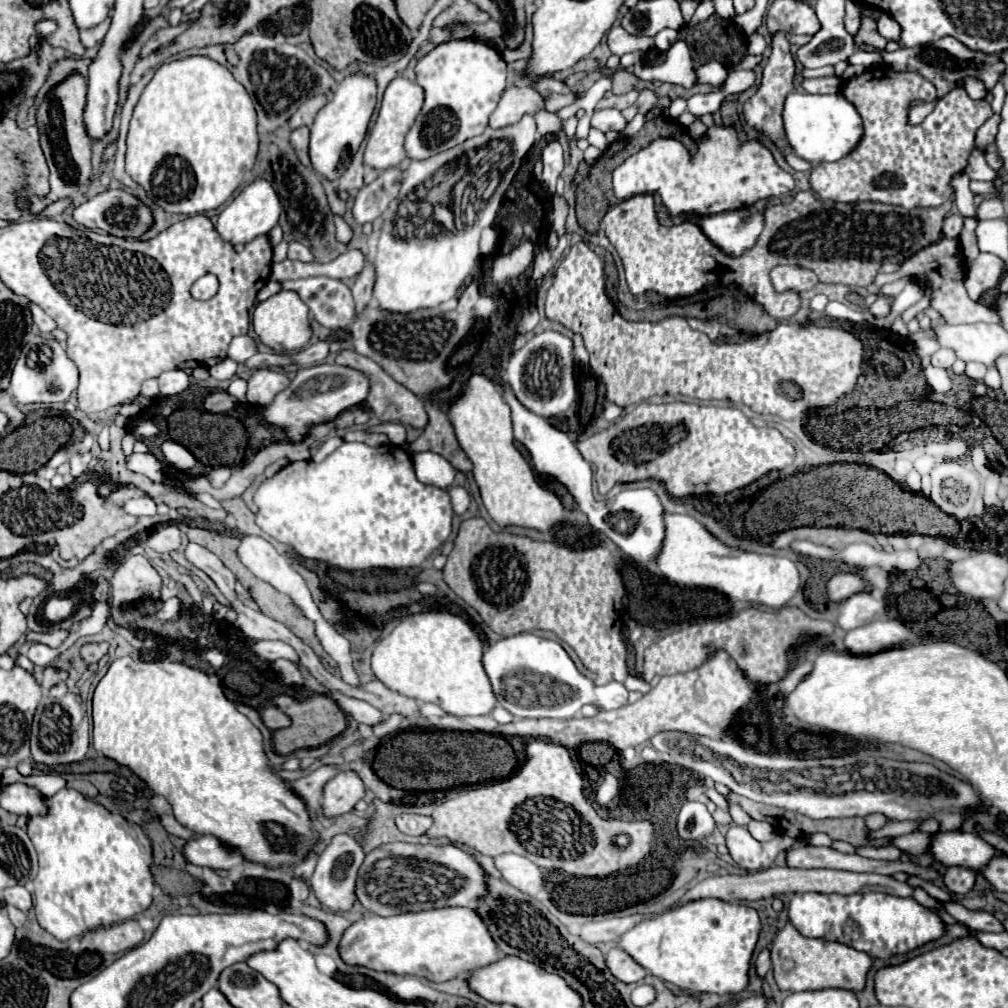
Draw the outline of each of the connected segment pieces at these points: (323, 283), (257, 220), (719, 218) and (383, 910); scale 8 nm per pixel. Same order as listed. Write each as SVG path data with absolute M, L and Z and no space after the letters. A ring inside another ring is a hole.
M317 276L281 282L281 288L297 292L299 298L309 306L313 318L333 332L347 330L357 316L351 290L341 280Z
M255 180L247 188L243 188L229 202L229 206L223 208L215 228L217 228L217 232L221 234L221 238L225 242L229 242L229 244L247 244L247 242L251 242L253 238L257 238L261 234L269 234L277 226L279 214L281 214L281 202L277 198L277 192L273 190L271 182Z
M757 210L753 214L741 212L743 216L733 216L731 212L719 212L701 218L701 228L707 238L719 246L723 252L739 256L747 248L751 248L757 236L763 230L763 212Z
M383 844L369 852L359 868L357 898L367 910L379 916L443 906L469 906L487 896L487 876L485 868L473 856L453 844Z

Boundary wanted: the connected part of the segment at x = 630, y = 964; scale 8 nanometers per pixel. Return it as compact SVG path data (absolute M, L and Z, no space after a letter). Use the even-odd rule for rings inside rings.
M611 948L605 956L607 964L609 964L609 970L613 972L613 976L625 984L631 984L631 982L639 982L645 978L647 970L643 966L639 966L625 950L621 948Z

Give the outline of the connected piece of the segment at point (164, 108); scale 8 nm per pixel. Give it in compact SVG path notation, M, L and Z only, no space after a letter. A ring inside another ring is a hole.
M189 56L189 58L167 62L167 64L163 64L163 66L157 68L153 80L147 84L145 92L141 94L141 98L139 98L135 110L133 110L133 118L131 118L131 126L129 126L129 134L127 134L126 142L125 170L145 190L145 194L149 196L149 200L153 204L161 206L165 212L195 216L195 214L203 214L207 210L215 210L221 204L225 204L233 196L233 192L241 186L245 172L249 172L253 168L253 164L257 160L257 150L259 150L257 116L255 116L253 102L249 100L249 94L245 92L245 88L241 88L241 84L233 78L233 74L225 66L221 66L219 62L215 62L215 60L207 58L207 56Z

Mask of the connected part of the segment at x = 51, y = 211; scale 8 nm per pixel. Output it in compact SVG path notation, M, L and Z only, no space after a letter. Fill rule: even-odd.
M63 198L63 200L59 200L59 202L49 204L39 216L57 216L57 214L61 214L65 208L69 208L69 206L71 206L71 198Z

